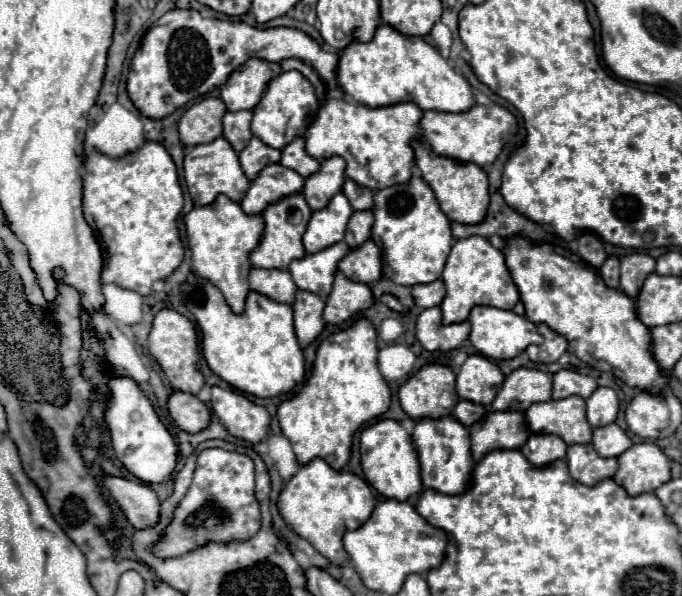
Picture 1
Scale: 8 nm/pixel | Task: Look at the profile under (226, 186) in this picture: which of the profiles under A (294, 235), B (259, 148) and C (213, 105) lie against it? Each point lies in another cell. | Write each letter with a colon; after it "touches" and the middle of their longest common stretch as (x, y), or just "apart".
A: apart
B: touches (242, 169)
C: touches (204, 143)

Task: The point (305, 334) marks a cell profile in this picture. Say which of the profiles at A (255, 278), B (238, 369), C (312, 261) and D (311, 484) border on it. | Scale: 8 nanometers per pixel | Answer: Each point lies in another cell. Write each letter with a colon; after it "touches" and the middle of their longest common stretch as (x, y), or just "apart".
A: touches (294, 296)
B: touches (294, 328)
C: touches (312, 292)
D: apart

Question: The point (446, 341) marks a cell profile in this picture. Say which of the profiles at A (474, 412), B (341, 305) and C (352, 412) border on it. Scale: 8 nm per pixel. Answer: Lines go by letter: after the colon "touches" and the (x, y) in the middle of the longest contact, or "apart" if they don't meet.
A: apart
B: apart
C: apart

